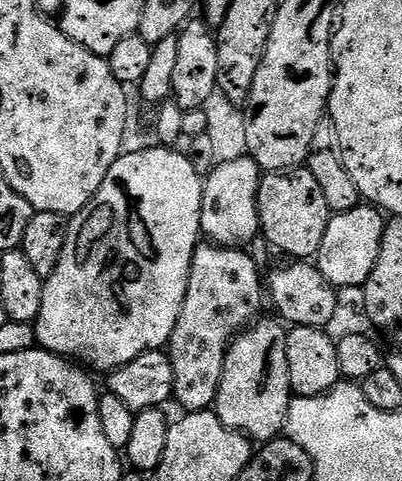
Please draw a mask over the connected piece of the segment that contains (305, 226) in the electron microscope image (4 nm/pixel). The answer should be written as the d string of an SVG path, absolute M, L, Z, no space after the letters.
M300 167L297 169L283 169L279 173L264 172L259 179L259 228L261 230L262 240L267 240L269 244L275 249L280 249L283 253L288 253L288 258L291 259L315 259L319 256L319 248L323 240L328 237L329 230L327 229L331 225L333 220L333 214L329 203L325 203L325 194L321 192L321 186L317 184L317 179L313 175L313 171L309 171L306 167Z

